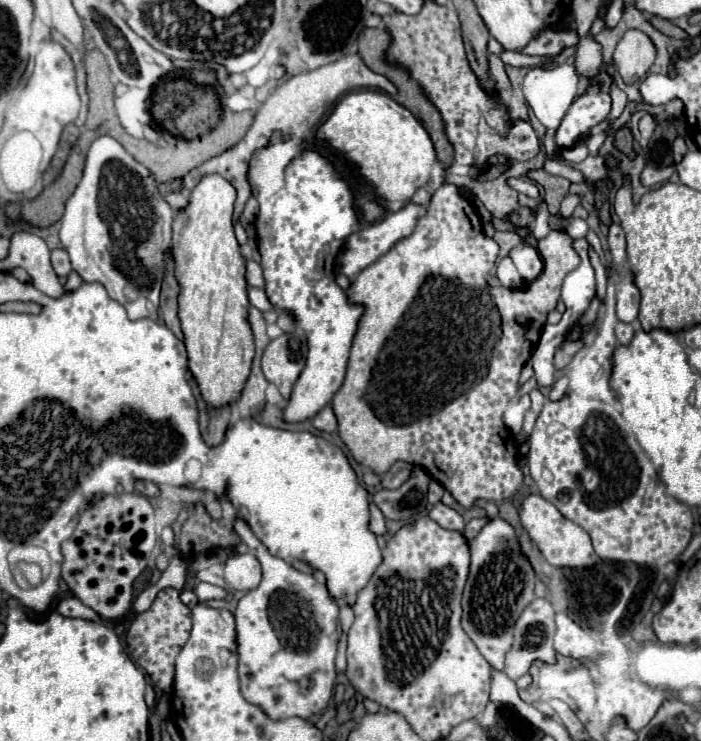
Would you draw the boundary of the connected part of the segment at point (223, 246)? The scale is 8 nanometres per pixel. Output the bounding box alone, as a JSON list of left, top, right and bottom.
[171,176,255,408]

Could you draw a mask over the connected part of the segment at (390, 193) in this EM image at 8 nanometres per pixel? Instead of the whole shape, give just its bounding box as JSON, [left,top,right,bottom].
[317,90,437,202]

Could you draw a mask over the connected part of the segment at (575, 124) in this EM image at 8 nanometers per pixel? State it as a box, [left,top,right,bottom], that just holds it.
[555,86,611,148]

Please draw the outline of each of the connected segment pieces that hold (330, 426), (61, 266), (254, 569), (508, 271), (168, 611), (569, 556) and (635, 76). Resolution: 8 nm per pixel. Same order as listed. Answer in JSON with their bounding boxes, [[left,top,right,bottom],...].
[[313,406,337,432],[51,248,73,276],[223,552,261,590],[497,258,523,288],[127,588,191,692],[521,494,597,568],[613,30,655,84]]

